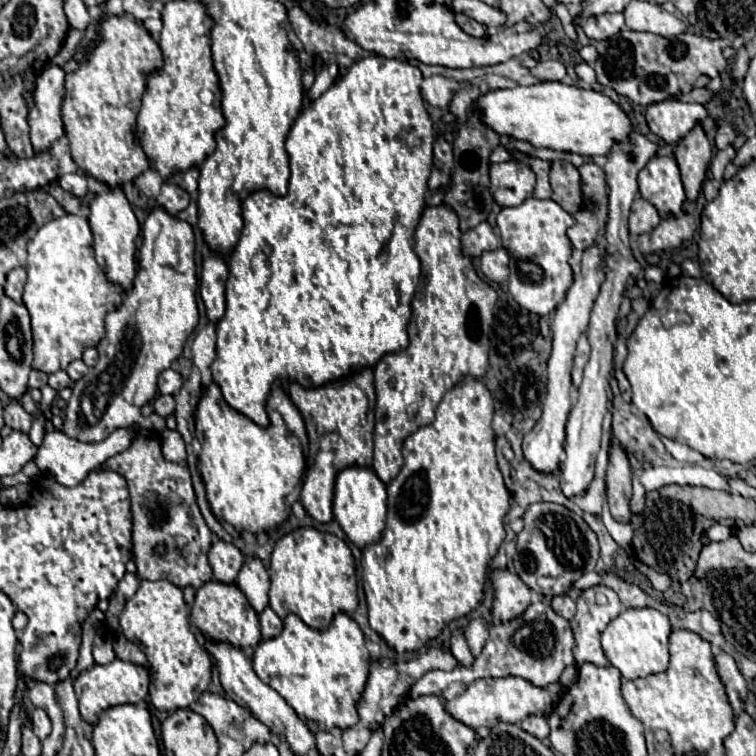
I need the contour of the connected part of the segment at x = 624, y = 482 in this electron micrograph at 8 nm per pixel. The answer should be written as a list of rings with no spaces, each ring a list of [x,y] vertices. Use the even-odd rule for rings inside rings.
[[[610,447],[610,461],[606,471],[606,493],[608,493],[608,507],[616,521],[628,523],[630,521],[630,499],[632,499],[632,469],[628,463],[626,453],[618,447]]]

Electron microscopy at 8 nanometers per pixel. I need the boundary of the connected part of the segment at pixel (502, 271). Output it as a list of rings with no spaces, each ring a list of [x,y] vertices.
[[[502,247],[494,251],[486,251],[480,257],[480,269],[490,281],[504,283],[508,279],[508,251]]]

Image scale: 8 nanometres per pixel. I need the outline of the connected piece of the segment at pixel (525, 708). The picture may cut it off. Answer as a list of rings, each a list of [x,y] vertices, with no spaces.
[[[502,677],[502,679],[478,679],[468,685],[468,689],[458,695],[456,699],[448,701],[448,711],[452,717],[462,721],[464,725],[478,729],[478,727],[494,727],[498,721],[504,723],[518,723],[526,719],[526,715],[542,715],[548,717],[550,711],[558,705],[558,699],[564,695],[566,687],[562,683],[552,683],[548,687],[534,687],[526,679],[518,677]]]

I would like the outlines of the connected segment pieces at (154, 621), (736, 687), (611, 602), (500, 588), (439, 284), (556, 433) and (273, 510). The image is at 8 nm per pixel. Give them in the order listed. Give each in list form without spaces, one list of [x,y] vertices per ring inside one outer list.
[[[142,581],[132,599],[120,613],[120,631],[138,643],[150,663],[150,699],[158,711],[178,711],[190,707],[210,685],[212,661],[200,647],[188,623],[188,607],[182,589],[170,581]]]
[[[714,649],[714,659],[716,659],[716,665],[718,665],[718,673],[720,673],[720,679],[726,687],[726,693],[728,693],[728,699],[730,699],[730,705],[734,709],[734,715],[738,717],[738,711],[744,711],[744,701],[746,697],[750,695],[748,691],[748,685],[740,673],[740,669],[736,667],[734,659],[724,653],[724,651],[718,651]]]
[[[600,583],[600,585],[584,589],[578,595],[576,605],[578,605],[576,615],[574,615],[574,639],[576,639],[574,657],[576,657],[576,663],[586,663],[588,661],[588,663],[594,663],[598,667],[604,667],[604,665],[608,665],[608,659],[604,657],[602,645],[600,645],[600,633],[622,611],[622,603],[620,603],[618,595],[614,593],[614,589]]]
[[[494,569],[492,571],[492,581],[494,581],[494,591],[496,591],[496,601],[492,607],[492,619],[494,623],[506,623],[510,619],[516,619],[526,611],[530,605],[532,591],[522,579],[508,569]]]
[[[438,205],[428,207],[422,213],[422,219],[416,229],[416,255],[422,263],[422,277],[418,291],[412,299],[412,319],[408,323],[410,345],[400,353],[390,353],[380,359],[374,367],[376,379],[376,429],[374,429],[374,473],[382,483],[390,483],[404,463],[402,459],[402,441],[418,431],[418,427],[430,425],[434,421],[434,411],[442,401],[444,393],[458,385],[464,377],[482,379],[488,371],[488,347],[490,347],[490,325],[492,309],[496,303],[496,291],[478,277],[472,259],[464,257],[460,243],[458,217],[452,209]]]
[[[594,245],[592,249],[584,251],[582,257],[582,281],[574,281],[572,287],[566,293],[566,299],[558,305],[556,309],[556,317],[552,321],[552,353],[548,359],[548,393],[544,399],[544,407],[542,407],[542,417],[536,421],[534,429],[524,437],[522,449],[524,449],[524,457],[532,463],[534,469],[542,471],[542,473],[554,473],[558,471],[558,465],[562,461],[562,443],[564,443],[564,425],[570,413],[570,371],[572,371],[572,357],[574,357],[574,349],[576,349],[576,341],[578,337],[588,329],[588,321],[590,321],[590,311],[594,305],[594,299],[598,297],[600,291],[600,283],[604,281],[604,271],[600,265],[604,251]]]
[[[280,383],[274,385],[266,411],[270,425],[254,425],[248,417],[226,405],[216,385],[204,391],[196,407],[196,437],[202,443],[198,465],[210,511],[218,521],[230,523],[236,531],[250,531],[254,535],[288,519],[292,505],[300,499],[308,451],[304,419]]]

